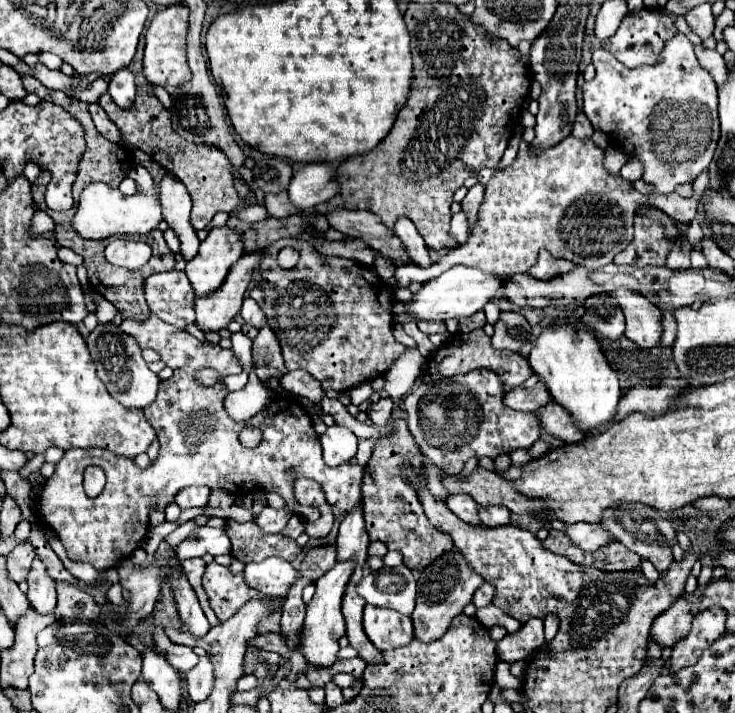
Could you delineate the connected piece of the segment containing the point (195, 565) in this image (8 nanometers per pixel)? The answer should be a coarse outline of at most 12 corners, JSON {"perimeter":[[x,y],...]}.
{"perimeter":[[184,560],[186,578],[210,626],[220,625],[202,586],[206,562]]}

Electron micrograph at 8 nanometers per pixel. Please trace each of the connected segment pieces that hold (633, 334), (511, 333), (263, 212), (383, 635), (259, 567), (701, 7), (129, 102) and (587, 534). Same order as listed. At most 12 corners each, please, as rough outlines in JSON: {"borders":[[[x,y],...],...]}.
{"borders":[[[638,292],[610,294],[626,316],[624,336],[658,346],[662,312]],[[502,312],[492,346],[520,352],[532,340],[522,314]],[[251,205],[237,217],[247,223],[270,218],[266,208]],[[366,606],[363,624],[378,650],[414,640],[412,618]],[[282,558],[246,564],[244,580],[262,594],[286,596],[296,570]],[[704,2],[686,12],[686,22],[702,40],[712,36],[712,4]],[[116,72],[108,94],[120,108],[136,100],[134,74]],[[588,522],[566,524],[564,534],[582,550],[612,542],[614,538]]]}

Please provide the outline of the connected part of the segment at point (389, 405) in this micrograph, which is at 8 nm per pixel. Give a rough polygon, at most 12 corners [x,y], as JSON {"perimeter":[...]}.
{"perimeter":[[380,398],[368,408],[376,426],[386,426],[394,400]]}

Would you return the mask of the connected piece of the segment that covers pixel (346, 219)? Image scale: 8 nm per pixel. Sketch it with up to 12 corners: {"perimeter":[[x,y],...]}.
{"perimeter":[[336,208],[326,214],[334,230],[358,236],[386,256],[400,256],[398,236],[372,212]]}

